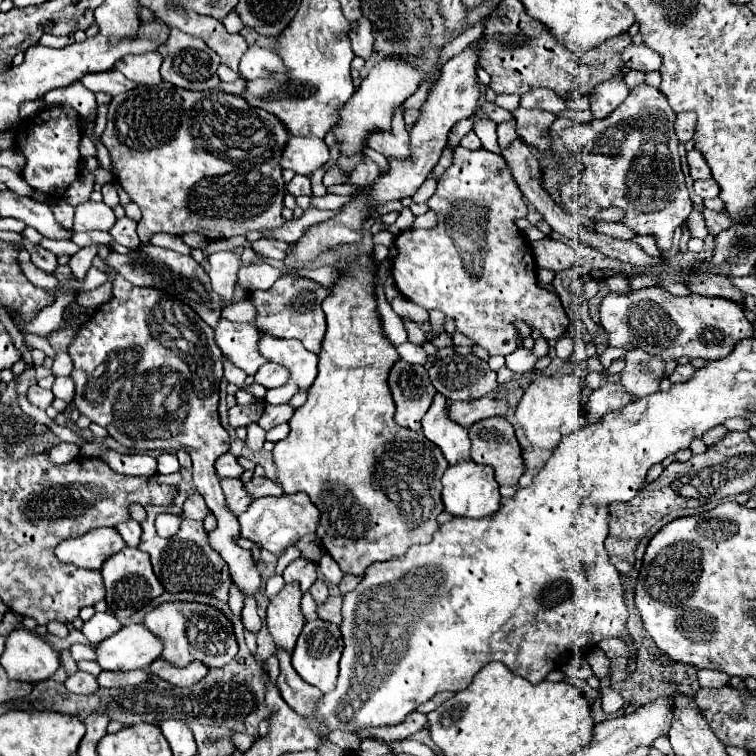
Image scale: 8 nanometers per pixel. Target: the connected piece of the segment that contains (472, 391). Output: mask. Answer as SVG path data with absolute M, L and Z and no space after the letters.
M472 354L468 356L446 356L438 360L430 370L434 388L448 400L476 400L490 390L496 390L496 372L488 364Z

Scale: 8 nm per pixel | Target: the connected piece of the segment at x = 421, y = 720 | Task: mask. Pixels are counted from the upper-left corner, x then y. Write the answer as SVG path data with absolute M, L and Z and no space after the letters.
M410 712L406 716L406 720L402 724L398 724L398 726L386 726L382 730L362 730L362 734L358 734L358 736L360 738L374 736L374 738L380 738L380 740L386 740L386 742L390 742L390 740L404 740L404 738L416 734L418 730L426 728L426 724L428 724L426 714Z

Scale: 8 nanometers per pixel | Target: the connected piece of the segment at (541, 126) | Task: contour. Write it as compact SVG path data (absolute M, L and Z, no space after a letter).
M516 108L516 134L522 138L526 144L534 144L538 148L548 148L550 144L550 134L548 126L558 118L552 112L546 110L528 110L528 108Z

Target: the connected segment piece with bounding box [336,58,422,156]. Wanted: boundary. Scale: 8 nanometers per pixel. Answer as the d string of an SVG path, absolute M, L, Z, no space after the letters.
M386 58L386 60L378 62L370 70L370 74L362 80L360 88L354 92L350 102L346 102L346 106L342 108L340 120L336 124L336 138L340 142L340 150L350 156L358 148L362 148L366 142L366 132L374 130L370 126L382 126L382 130L390 130L394 106L402 104L408 96L412 96L416 92L420 80L422 80L422 72L398 58Z

